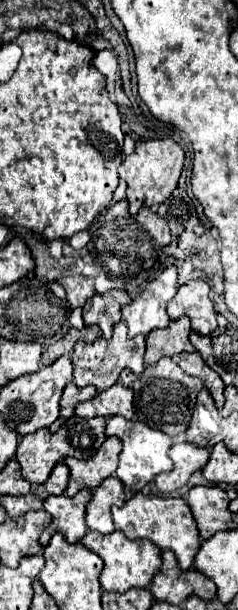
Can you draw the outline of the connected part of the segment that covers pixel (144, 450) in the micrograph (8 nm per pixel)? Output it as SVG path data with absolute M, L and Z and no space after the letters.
M111 416L107 420L105 432L119 436L123 442L123 450L119 454L119 468L115 474L131 492L139 492L157 474L169 472L169 468L173 468L173 462L167 456L169 448L173 446L173 440L169 436L165 436L165 432L157 432L155 428L149 428L147 424L141 424L141 422L125 420L123 416Z

